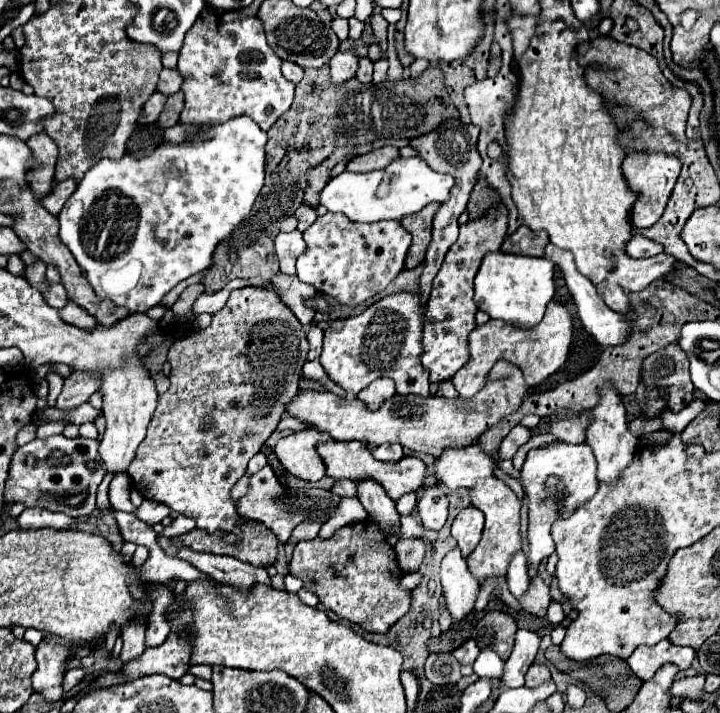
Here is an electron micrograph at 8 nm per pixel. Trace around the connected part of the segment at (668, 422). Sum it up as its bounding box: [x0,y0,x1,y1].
[660,401,704,433]

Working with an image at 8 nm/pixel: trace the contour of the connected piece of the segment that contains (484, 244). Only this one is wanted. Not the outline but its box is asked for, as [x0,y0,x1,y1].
[422,205,508,381]

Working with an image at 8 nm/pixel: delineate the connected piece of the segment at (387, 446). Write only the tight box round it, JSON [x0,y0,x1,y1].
[370,443,404,461]

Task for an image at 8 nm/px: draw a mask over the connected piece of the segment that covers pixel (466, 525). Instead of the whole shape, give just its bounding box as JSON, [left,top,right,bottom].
[452,507,484,557]

